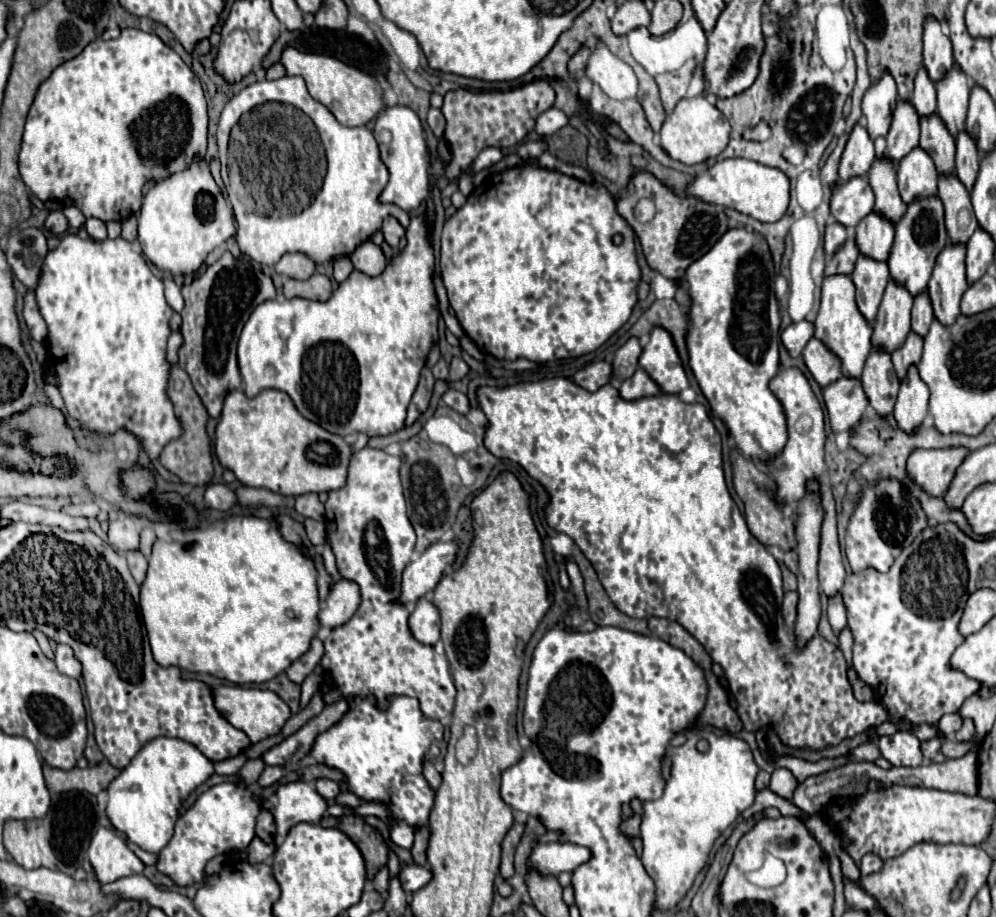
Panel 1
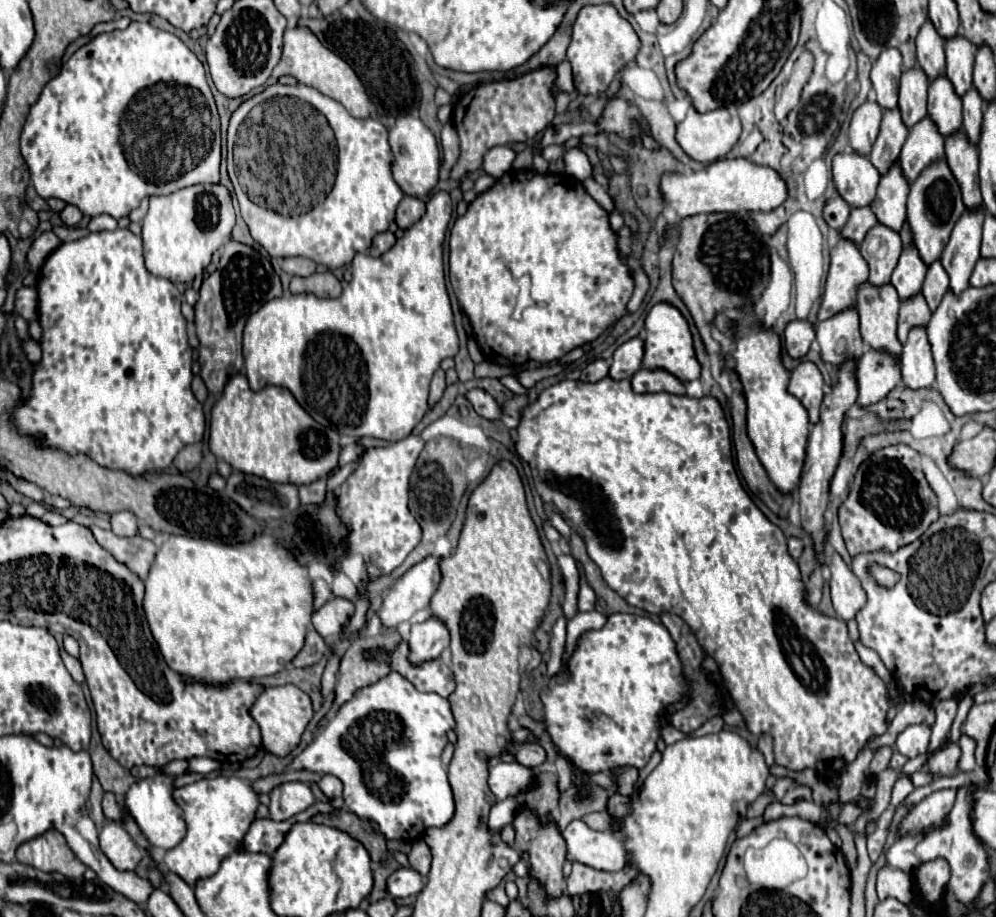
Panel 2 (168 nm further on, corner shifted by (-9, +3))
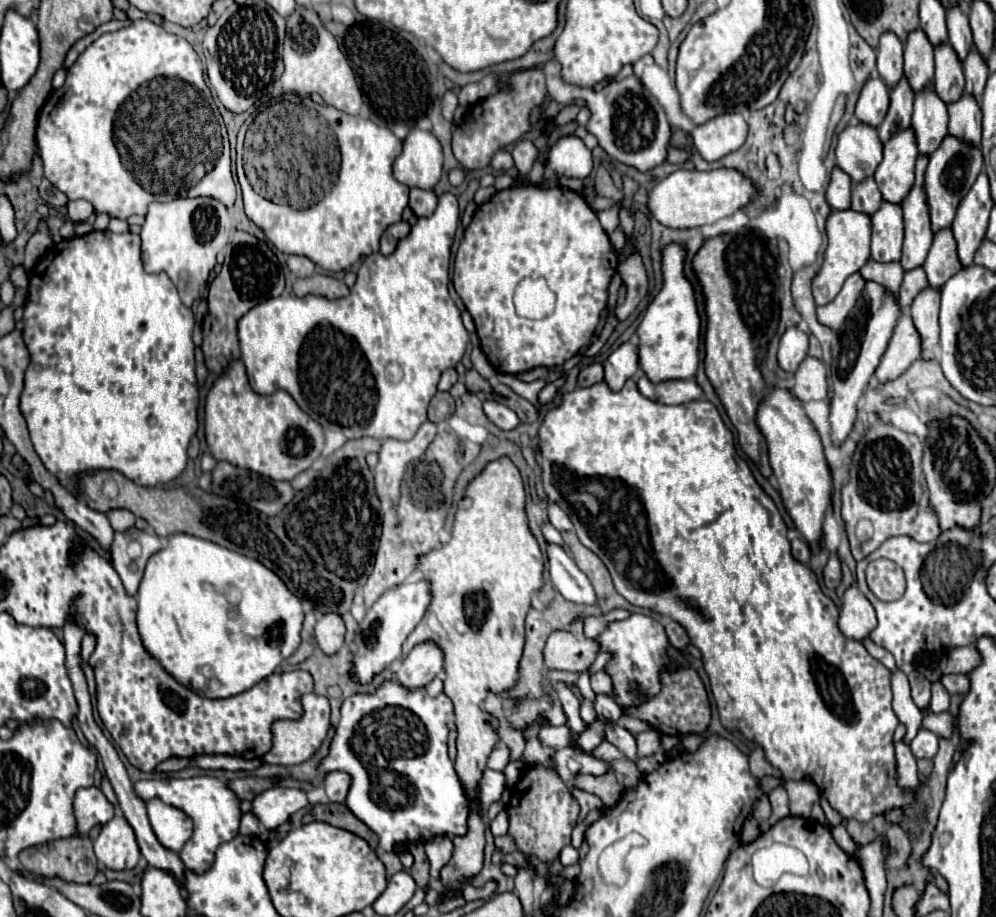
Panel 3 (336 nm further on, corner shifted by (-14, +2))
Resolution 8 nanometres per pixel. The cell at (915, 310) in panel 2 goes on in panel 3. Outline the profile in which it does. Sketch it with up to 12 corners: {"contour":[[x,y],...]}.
{"contour":[[922,268],[904,274],[900,286],[902,312],[908,312],[912,300],[928,288]]}

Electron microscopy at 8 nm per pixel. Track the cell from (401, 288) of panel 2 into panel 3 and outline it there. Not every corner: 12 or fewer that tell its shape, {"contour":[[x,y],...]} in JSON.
{"contour":[[446,192],[350,296],[238,322],[254,392],[410,440],[468,332]]}

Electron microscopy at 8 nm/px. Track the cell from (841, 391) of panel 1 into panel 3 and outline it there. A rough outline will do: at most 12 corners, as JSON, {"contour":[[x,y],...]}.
{"contour":[[910,314],[898,318],[878,382],[896,380],[920,358],[920,336]]}

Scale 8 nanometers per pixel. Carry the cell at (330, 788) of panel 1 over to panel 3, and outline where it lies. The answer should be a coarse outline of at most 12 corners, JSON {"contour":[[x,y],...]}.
{"contour":[[344,772],[326,774],[326,796],[344,802],[350,776]]}

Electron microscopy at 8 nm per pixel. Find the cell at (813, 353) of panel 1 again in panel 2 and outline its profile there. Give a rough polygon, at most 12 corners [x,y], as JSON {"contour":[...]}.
{"contour":[[855,307],[815,325],[823,361],[861,357]]}

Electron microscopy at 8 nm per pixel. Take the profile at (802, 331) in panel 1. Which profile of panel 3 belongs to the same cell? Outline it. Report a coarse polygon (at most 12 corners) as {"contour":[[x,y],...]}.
{"contour":[[796,326],[782,334],[780,368],[796,372],[808,354],[808,334]]}

